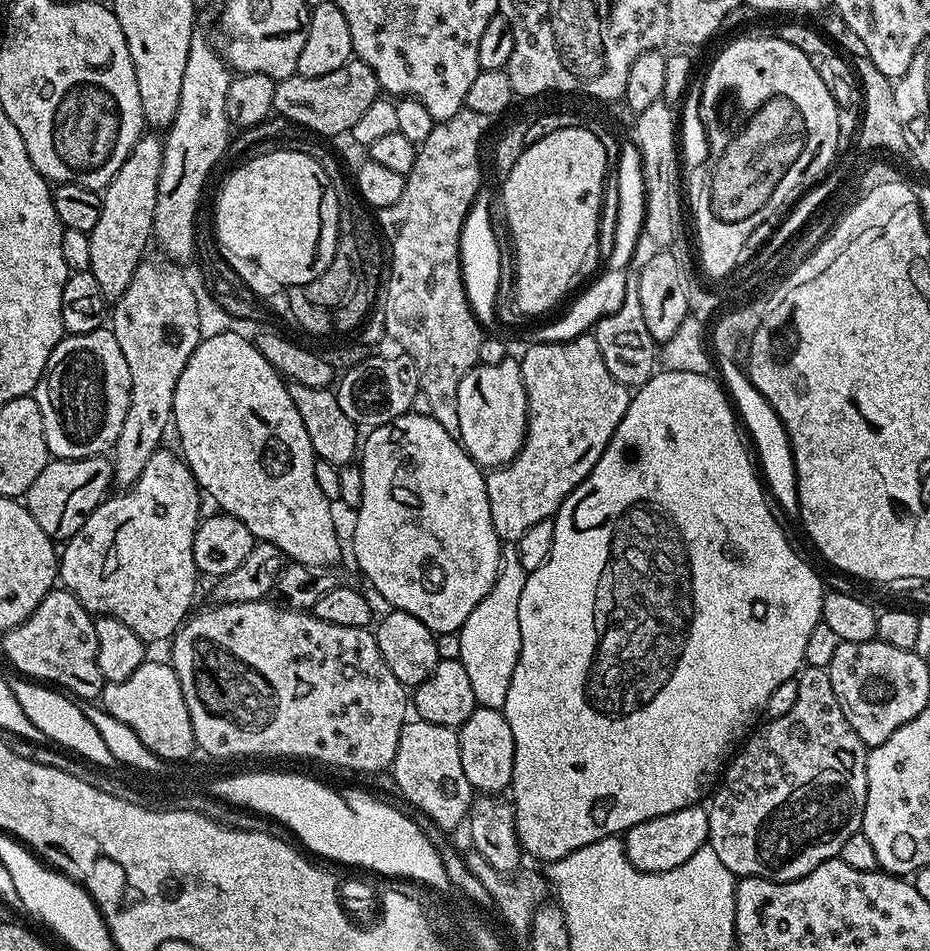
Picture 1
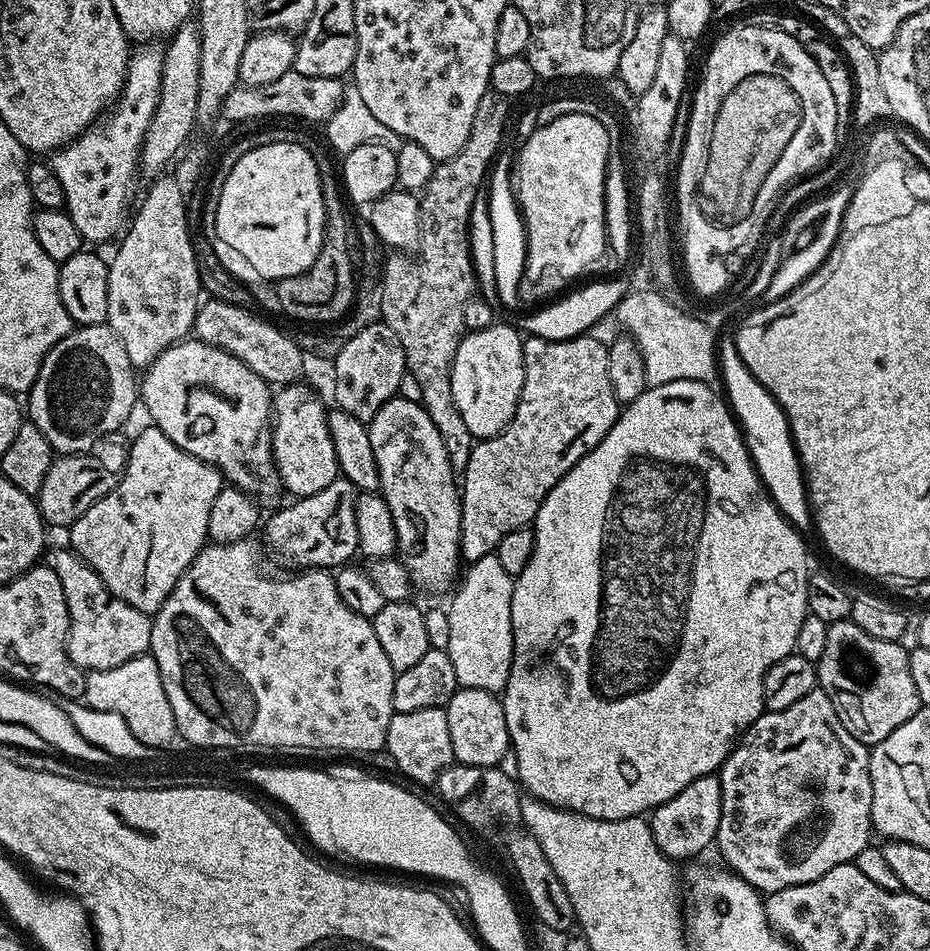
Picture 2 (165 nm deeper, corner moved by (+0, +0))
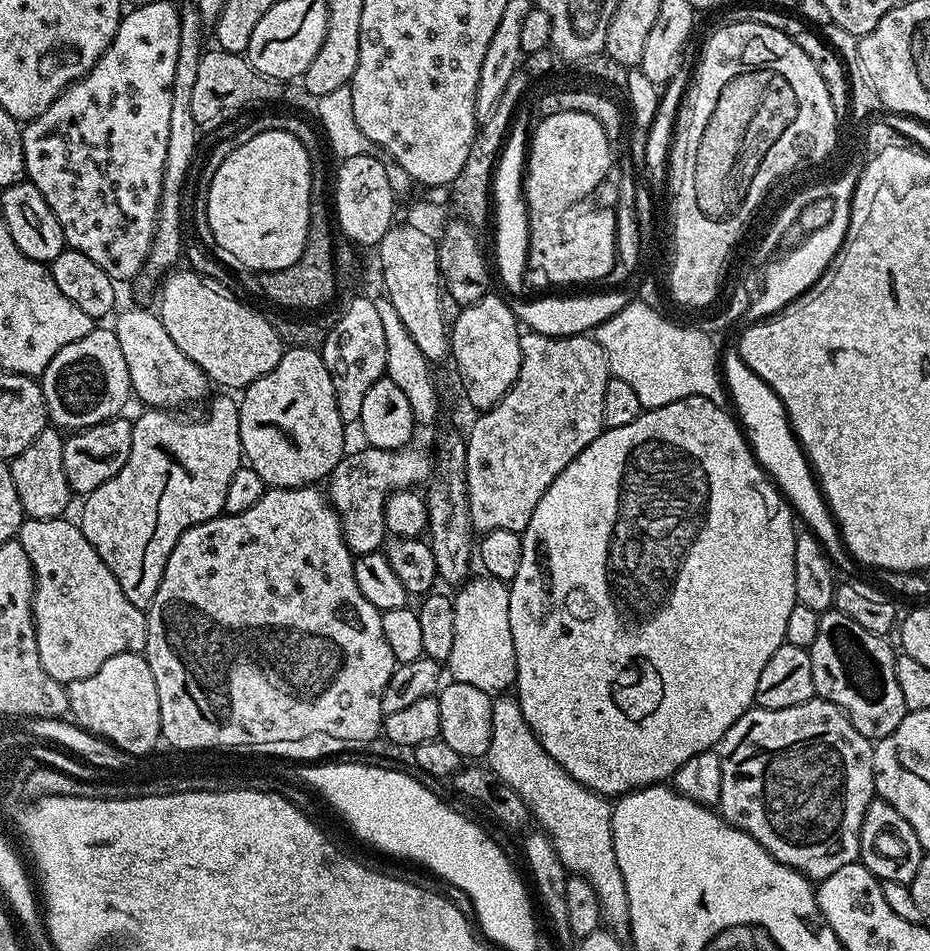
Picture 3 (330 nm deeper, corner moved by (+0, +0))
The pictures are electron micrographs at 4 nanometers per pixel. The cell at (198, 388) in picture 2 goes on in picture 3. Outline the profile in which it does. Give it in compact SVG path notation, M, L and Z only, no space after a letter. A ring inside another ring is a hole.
M128 308L118 316L115 317L114 331L118 346L122 346L122 355L126 357L126 370L130 370L135 399L140 399L144 406L152 410L181 410L187 404L196 404L209 395L208 376L197 364L190 362L178 346L174 346L174 338L166 334L166 326L162 326L155 311Z

